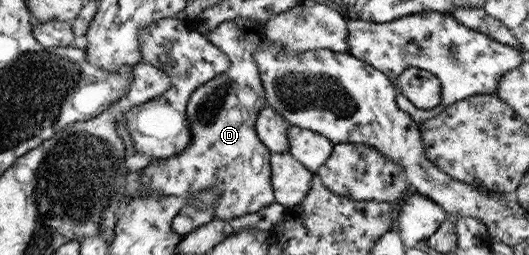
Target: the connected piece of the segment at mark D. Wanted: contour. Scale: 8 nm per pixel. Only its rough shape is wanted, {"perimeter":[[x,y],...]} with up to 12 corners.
{"perimeter":[[234,18],[207,38],[231,60],[187,103],[194,138],[128,175],[207,211],[182,206],[172,231],[275,202],[256,51],[266,24]]}

